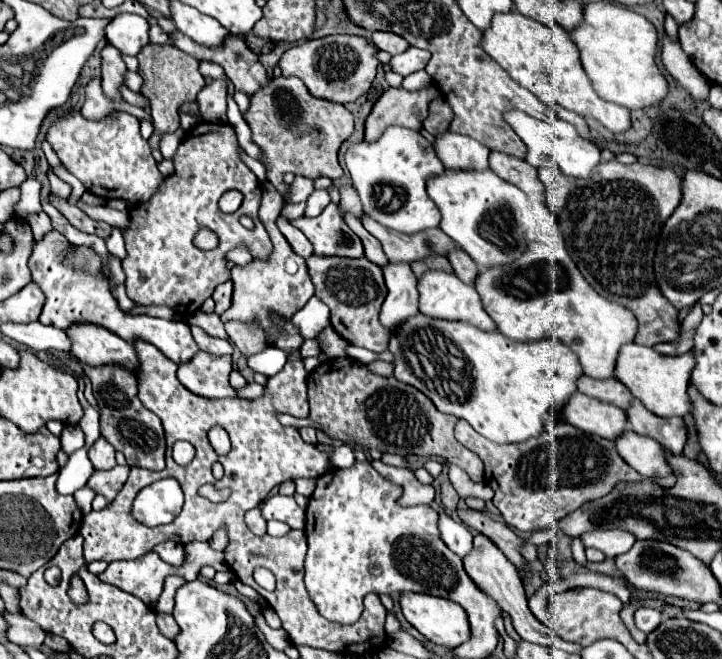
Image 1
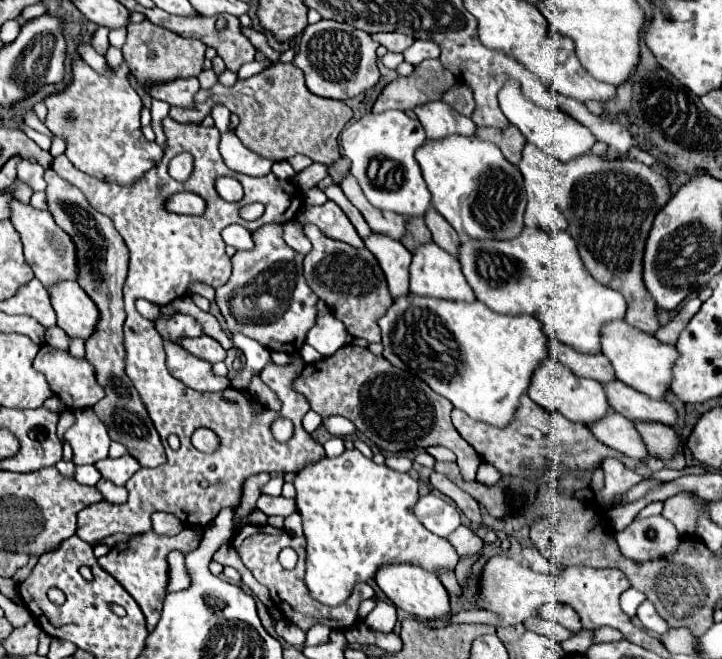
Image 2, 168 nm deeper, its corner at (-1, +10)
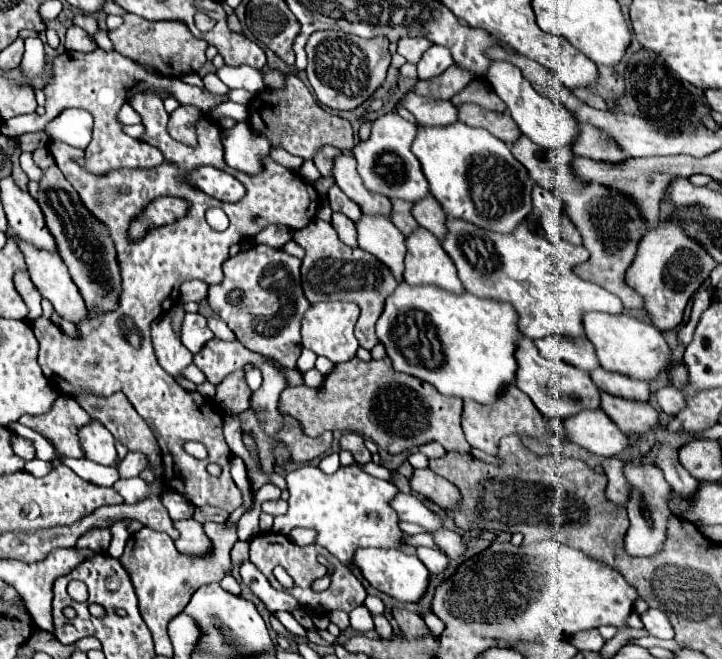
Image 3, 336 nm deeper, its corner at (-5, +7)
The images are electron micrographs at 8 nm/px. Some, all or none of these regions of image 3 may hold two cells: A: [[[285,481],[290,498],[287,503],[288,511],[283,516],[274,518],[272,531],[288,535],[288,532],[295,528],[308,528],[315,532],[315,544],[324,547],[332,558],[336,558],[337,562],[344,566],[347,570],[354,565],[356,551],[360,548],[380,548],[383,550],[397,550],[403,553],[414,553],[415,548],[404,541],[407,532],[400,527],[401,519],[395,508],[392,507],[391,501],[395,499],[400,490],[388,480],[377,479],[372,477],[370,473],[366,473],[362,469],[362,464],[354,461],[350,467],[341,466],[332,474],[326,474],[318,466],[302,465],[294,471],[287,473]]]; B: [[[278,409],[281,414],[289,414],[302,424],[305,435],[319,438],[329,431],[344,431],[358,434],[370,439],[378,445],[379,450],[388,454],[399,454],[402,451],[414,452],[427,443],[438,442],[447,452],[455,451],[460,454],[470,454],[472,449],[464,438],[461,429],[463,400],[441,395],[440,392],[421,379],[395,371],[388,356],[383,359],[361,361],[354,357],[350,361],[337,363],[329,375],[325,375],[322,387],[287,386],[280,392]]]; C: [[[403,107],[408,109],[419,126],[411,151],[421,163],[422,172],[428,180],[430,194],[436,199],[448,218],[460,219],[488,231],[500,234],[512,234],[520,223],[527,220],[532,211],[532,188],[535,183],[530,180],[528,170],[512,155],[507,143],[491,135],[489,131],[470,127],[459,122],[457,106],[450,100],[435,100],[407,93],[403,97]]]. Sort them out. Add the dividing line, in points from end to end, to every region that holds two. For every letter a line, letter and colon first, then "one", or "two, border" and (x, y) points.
A: one
B: one
C: two, border (458, 122), (444, 126), (419, 126)

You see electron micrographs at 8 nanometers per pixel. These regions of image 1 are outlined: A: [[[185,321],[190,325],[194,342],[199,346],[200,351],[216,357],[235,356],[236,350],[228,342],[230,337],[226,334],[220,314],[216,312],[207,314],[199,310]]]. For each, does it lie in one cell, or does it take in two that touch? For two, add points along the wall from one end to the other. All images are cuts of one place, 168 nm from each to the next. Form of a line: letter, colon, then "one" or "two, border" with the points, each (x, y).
A: two, border (191, 327), (197, 325), (211, 335), (227, 340)

